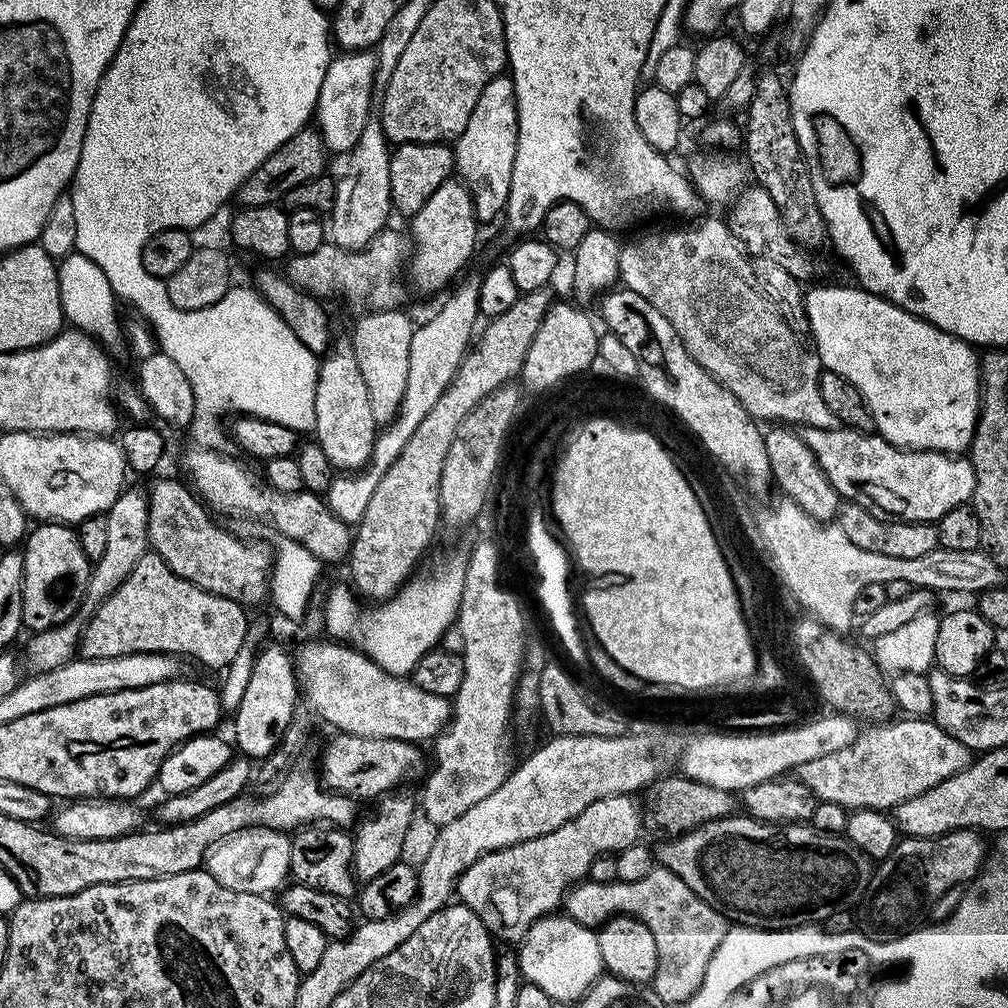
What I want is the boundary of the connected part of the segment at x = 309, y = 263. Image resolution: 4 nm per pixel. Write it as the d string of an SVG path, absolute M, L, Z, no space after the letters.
M396 232L378 233L367 248L349 250L325 242L314 254L293 255L286 275L301 292L328 302L331 296L341 296L352 308L360 310L392 310L400 300L400 274L404 266L404 240Z

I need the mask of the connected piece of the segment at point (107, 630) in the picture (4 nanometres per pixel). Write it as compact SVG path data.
M152 554L143 556L130 575L101 604L104 605L89 618L88 625L85 623L80 633L78 652L86 660L118 658L139 652L167 652L169 656L189 656L208 668L224 670L238 654L250 627L250 620L244 613L247 612L245 605L225 596L217 596L181 576L175 576L161 556Z

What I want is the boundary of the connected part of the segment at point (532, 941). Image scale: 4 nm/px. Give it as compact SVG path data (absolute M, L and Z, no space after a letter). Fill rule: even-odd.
M553 914L535 920L530 930L519 941L520 974L527 983L539 986L558 1003L571 1006L583 1000L604 972L602 950L598 950L598 938L593 929L574 922L566 914Z

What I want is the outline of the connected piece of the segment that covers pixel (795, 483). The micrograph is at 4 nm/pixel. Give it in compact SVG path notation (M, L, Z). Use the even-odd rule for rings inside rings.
M772 426L764 432L766 455L771 468L771 479L778 485L787 499L793 500L806 514L810 514L815 520L828 522L832 516L841 511L842 497L836 493L834 486L826 478L826 474L818 466L812 451L806 446L806 442L800 439L799 435L788 426Z

